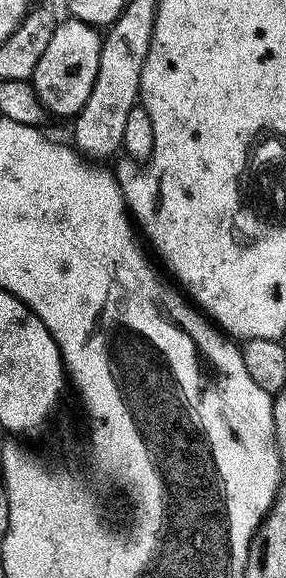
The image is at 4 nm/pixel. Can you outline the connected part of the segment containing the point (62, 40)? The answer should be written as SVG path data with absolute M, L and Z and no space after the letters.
M74 19L62 20L57 26L57 34L39 67L35 67L32 79L34 91L42 101L42 107L54 118L77 118L87 107L87 99L91 99L91 91L95 91L95 79L99 79L99 63L103 59L105 37L102 30Z

